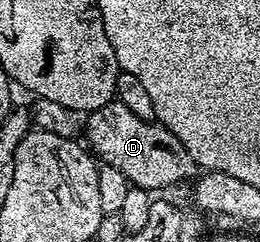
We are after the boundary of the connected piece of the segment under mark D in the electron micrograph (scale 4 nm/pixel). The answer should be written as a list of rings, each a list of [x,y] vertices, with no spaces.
[[[117,99],[86,114],[85,137],[86,133],[90,152],[102,164],[117,167],[117,171],[121,171],[121,175],[125,175],[125,179],[129,179],[136,189],[167,189],[178,181],[190,182],[198,178],[201,172],[193,155],[185,151],[181,139],[177,139],[173,131],[158,123],[137,119],[137,115],[133,115],[133,111],[129,111],[129,107]]]

